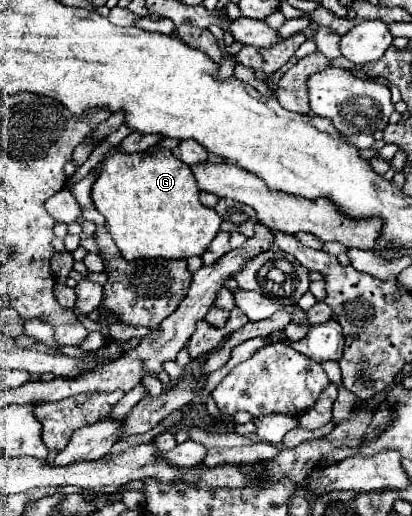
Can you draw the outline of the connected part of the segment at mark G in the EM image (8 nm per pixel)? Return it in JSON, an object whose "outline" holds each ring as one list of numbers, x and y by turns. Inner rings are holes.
{"outline":[[111,149,93,171,97,171,95,183,91,187,93,205,107,219,107,231,111,233,125,259,187,259,193,255,203,255,209,243,219,233,221,217,213,209,201,205,199,187,191,173,191,167,183,165,183,161,179,161,169,149,159,149,155,153,125,153,119,149]]}

